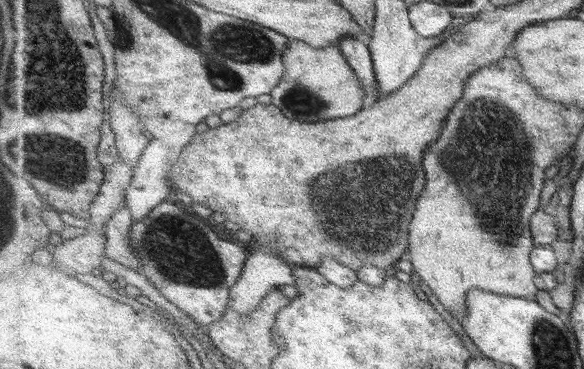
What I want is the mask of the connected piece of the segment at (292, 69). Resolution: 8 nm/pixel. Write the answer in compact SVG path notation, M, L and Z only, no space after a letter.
M291 38L286 44L283 60L286 71L272 92L272 103L287 118L316 123L355 116L363 108L368 94L358 72L350 65L339 44L315 48L307 41Z

